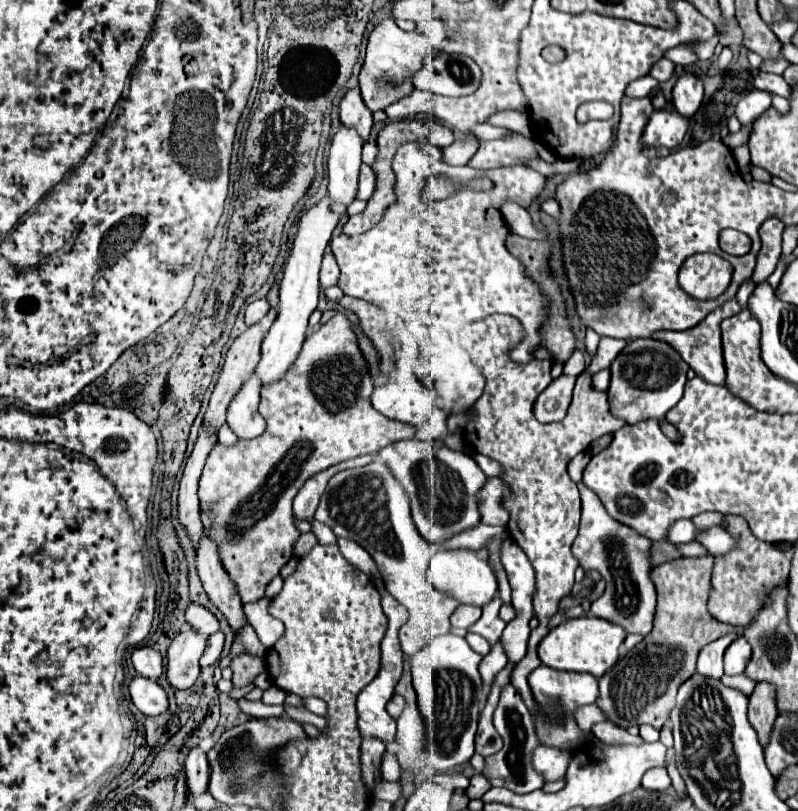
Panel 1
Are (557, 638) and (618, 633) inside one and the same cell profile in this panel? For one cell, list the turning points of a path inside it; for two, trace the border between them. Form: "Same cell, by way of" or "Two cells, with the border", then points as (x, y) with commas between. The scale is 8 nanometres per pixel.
Same cell, by way of (588, 637)

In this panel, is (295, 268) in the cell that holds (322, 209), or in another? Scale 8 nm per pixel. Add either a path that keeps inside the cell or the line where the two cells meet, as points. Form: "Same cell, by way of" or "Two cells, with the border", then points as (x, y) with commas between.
Same cell, by way of (313, 239)

